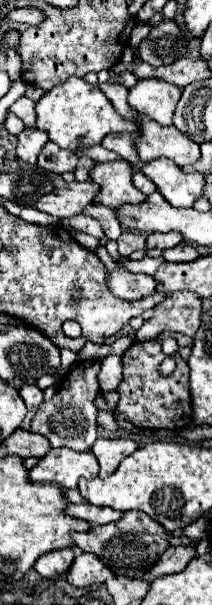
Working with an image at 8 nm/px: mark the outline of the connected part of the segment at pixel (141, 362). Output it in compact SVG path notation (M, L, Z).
M163 332L153 340L133 342L129 346L129 350L123 354L123 380L117 388L117 392L121 394L119 404L117 404L117 412L125 414L135 426L145 428L145 430L159 430L159 428L181 430L181 428L189 426L193 420L191 396L189 396L189 366L179 356L179 352L171 354L171 358L177 362L175 372L171 376L159 374L159 364L165 360L165 354L161 352L161 340L167 336L173 336L179 346L191 346L193 344L193 340L183 336L183 334Z

